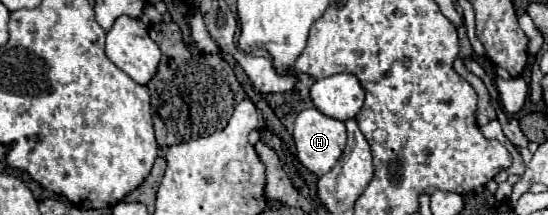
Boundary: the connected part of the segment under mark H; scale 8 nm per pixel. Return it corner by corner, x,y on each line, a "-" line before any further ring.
317,108
299,112
293,130
297,158
317,176
327,174
343,154
345,124
321,114

